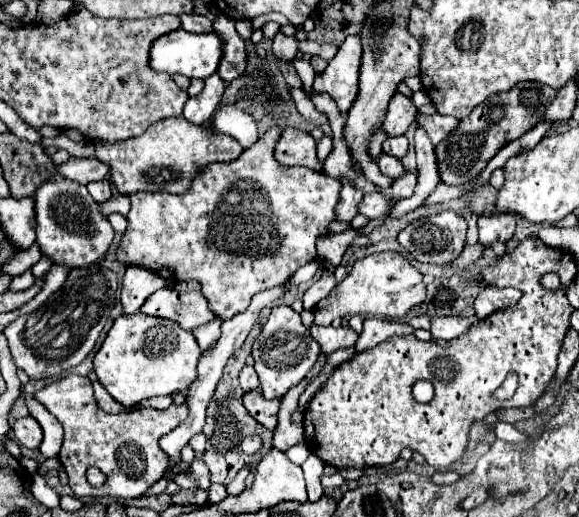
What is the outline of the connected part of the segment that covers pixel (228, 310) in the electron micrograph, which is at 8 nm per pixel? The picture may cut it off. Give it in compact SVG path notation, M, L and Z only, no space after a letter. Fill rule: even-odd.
M273 125L273 127L271 127L271 129L267 129L267 133L263 133L263 135L261 135L261 137L259 137L259 139L257 139L257 143L255 143L255 145L251 145L251 147L249 147L249 149L245 149L245 151L243 151L243 153L241 153L241 157L239 157L239 159L235 159L235 161L231 161L231 163L213 163L213 165L209 165L209 167L205 167L205 169L201 169L201 173L199 173L199 175L197 175L197 179L195 179L195 183L193 183L193 187L191 187L191 189L189 189L189 191L187 191L187 193L183 193L183 195L171 195L171 193L143 193L143 191L139 191L139 193L133 193L133 195L131 195L131 197L129 197L129 201L131 201L131 211L129 211L129 215L127 215L127 229L125 229L125 233L123 233L123 239L121 239L121 243L119 243L119 249L117 249L117 259L119 259L119 261L121 261L121 263L123 263L123 265L139 265L139 267L145 267L145 269L149 269L149 271L153 271L153 273L157 273L157 275L161 275L161 277L163 277L163 279L167 279L167 281L187 281L187 279L195 279L195 281L199 281L199 283L201 283L201 291L203 291L203 295L205 295L205 299L207 299L207 301L209 301L209 307L211 307L211 311L213 311L213 313L215 313L215 315L217 315L217 317L221 317L221 319L229 319L229 317L233 317L233 315L237 315L237 313L241 313L241 311L245 311L245 309L247 309L247 305L249 305L249 303L251 303L251 297L253 297L253 295L257 295L257 293L261 293L261 291L265 291L265 289L271 289L271 287L277 287L277 285L283 285L283 283L285 283L285 281L287 281L287 279L289 279L289 277L291 277L291 275L293 275L293 273L295 273L295 271L297 271L297 269L299 269L299 267L303 267L303 265L307 265L307 263L311 263L311 261L313 261L313 259L315 259L315 257L317 257L317 255L315 255L315 241L317 241L317 237L321 237L321 235L325 235L325 233L327 233L327 225L329 225L329 223L331 223L331 221L335 221L335 205L337 205L337 201L339 201L339 191L341 191L341 181L339 181L339 179L333 179L333 177L329 177L329 175L325 175L325 173L315 173L315 171L311 171L311 169L305 169L305 167L285 167L285 165L281 165L281 163L277 163L277 159L275 159L275 145L277 145L277 139L281 139L281 131L283 131L283 127L279 127L279 125ZM219 213L221 213L221 217L219 217L219 219L217 219L217 227L213 227L213 223L215 223L215 221L213 221L213 217L215 217L215 215L219 215Z

